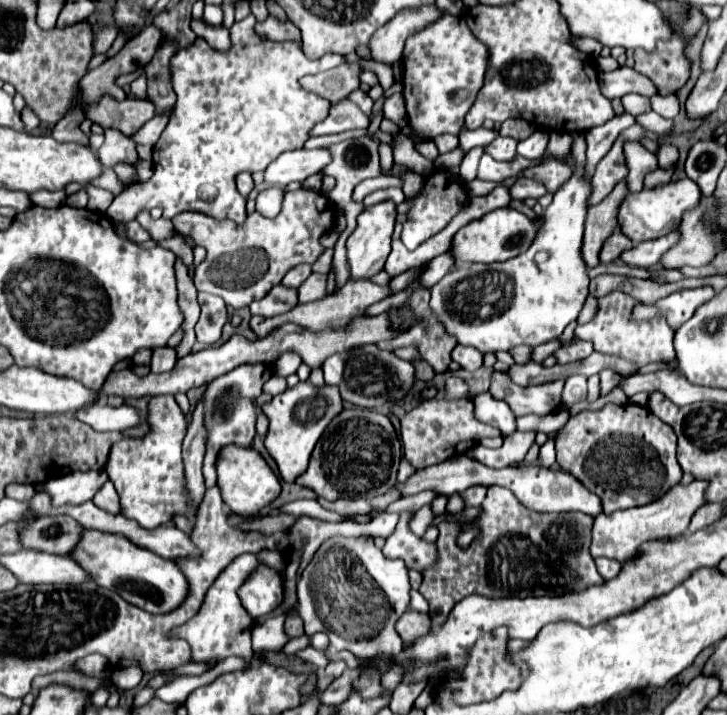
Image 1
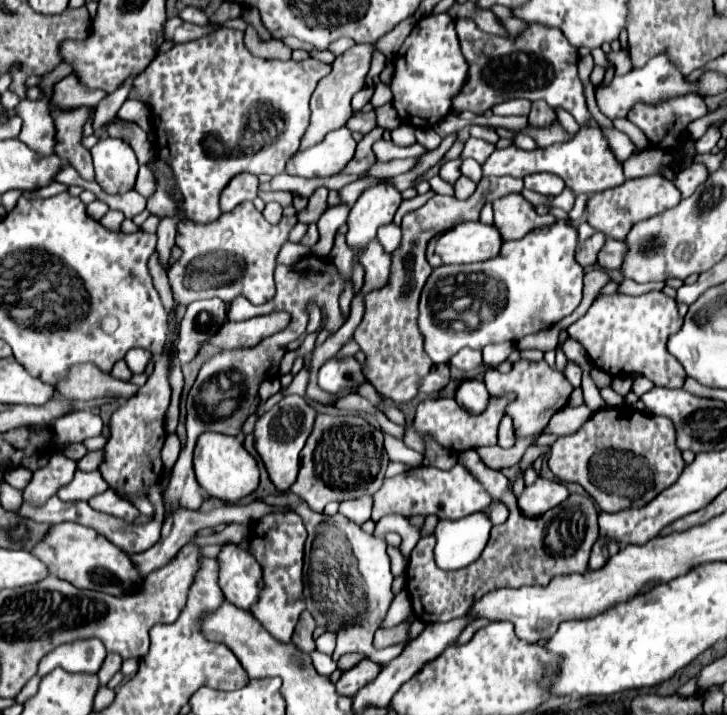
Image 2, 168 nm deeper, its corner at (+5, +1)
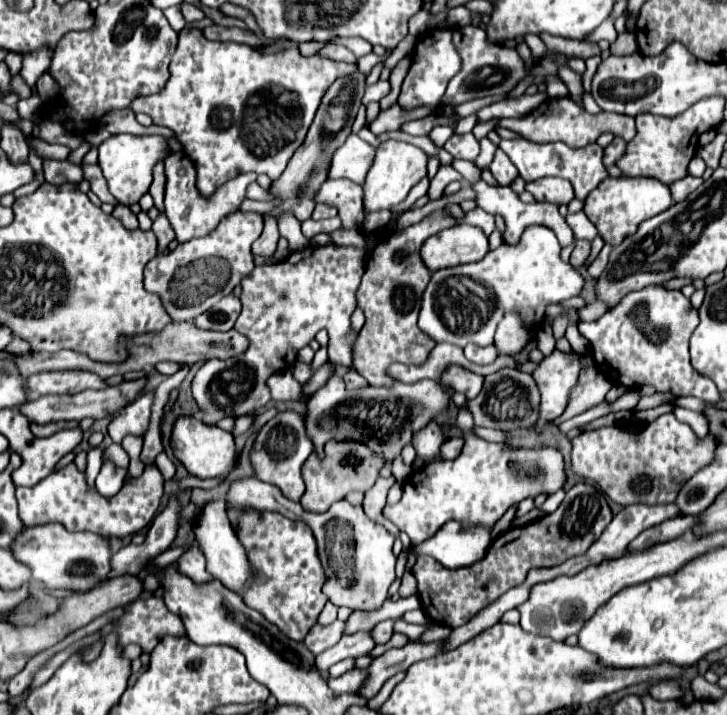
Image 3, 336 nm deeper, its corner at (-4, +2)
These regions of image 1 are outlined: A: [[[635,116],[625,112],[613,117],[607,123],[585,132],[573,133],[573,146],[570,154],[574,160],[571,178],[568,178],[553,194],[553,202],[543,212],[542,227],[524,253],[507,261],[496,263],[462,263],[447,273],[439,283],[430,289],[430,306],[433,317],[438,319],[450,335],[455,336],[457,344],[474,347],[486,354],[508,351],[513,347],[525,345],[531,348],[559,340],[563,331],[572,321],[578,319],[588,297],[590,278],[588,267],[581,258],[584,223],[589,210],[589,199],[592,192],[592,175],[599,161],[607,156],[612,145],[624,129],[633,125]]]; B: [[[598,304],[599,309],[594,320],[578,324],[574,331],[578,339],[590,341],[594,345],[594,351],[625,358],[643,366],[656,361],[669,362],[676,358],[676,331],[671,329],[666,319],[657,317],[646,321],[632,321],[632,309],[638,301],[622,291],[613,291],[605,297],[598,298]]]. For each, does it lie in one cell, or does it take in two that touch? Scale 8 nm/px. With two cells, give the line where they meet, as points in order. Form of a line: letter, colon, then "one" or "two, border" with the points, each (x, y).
A: two, border (584, 132), (585, 173), (590, 177)
B: one

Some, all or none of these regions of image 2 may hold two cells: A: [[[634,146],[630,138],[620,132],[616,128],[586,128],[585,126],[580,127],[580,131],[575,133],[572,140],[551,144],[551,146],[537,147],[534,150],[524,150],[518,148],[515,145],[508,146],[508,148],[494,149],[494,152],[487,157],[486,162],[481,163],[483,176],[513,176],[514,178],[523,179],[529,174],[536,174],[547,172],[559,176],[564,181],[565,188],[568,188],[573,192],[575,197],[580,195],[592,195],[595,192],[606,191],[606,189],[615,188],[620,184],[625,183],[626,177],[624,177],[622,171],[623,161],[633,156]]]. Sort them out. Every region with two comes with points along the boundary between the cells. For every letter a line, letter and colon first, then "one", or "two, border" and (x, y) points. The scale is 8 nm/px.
A: two, border (601, 128), (602, 136), (608, 142), (612, 153), (622, 161)

